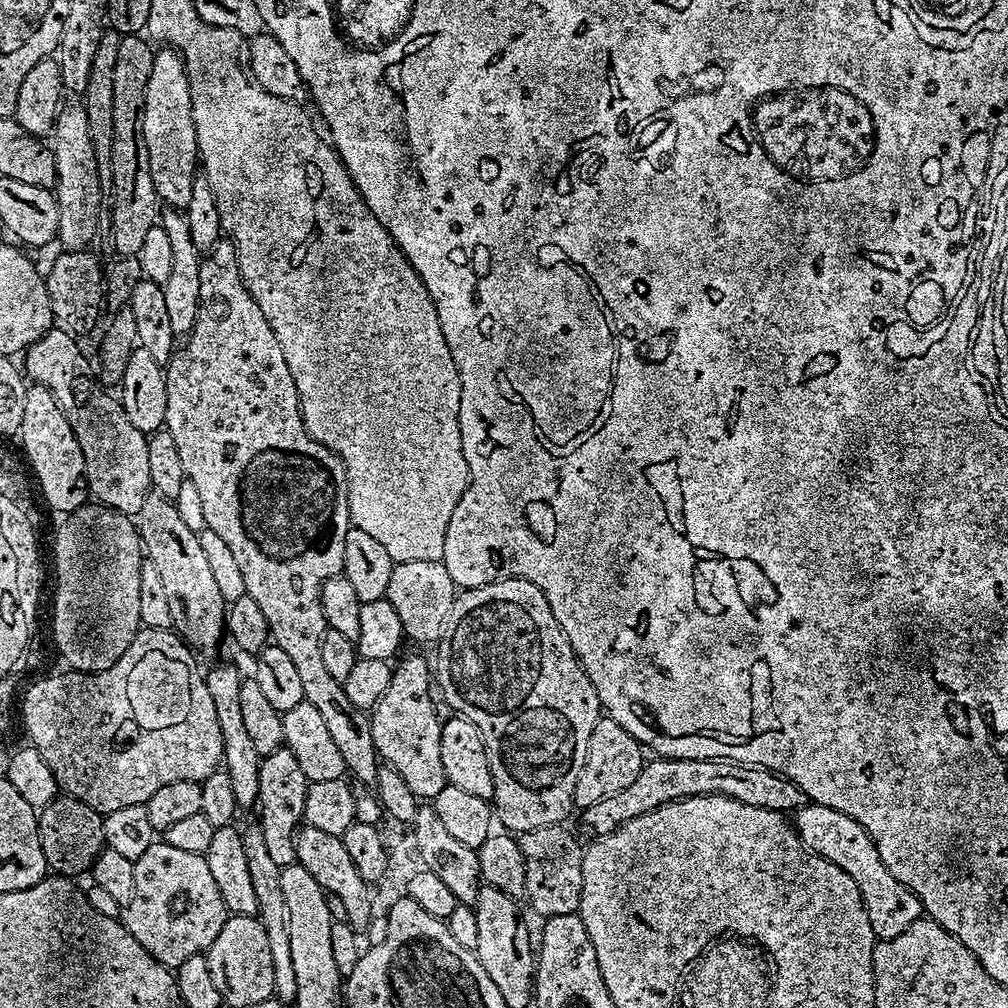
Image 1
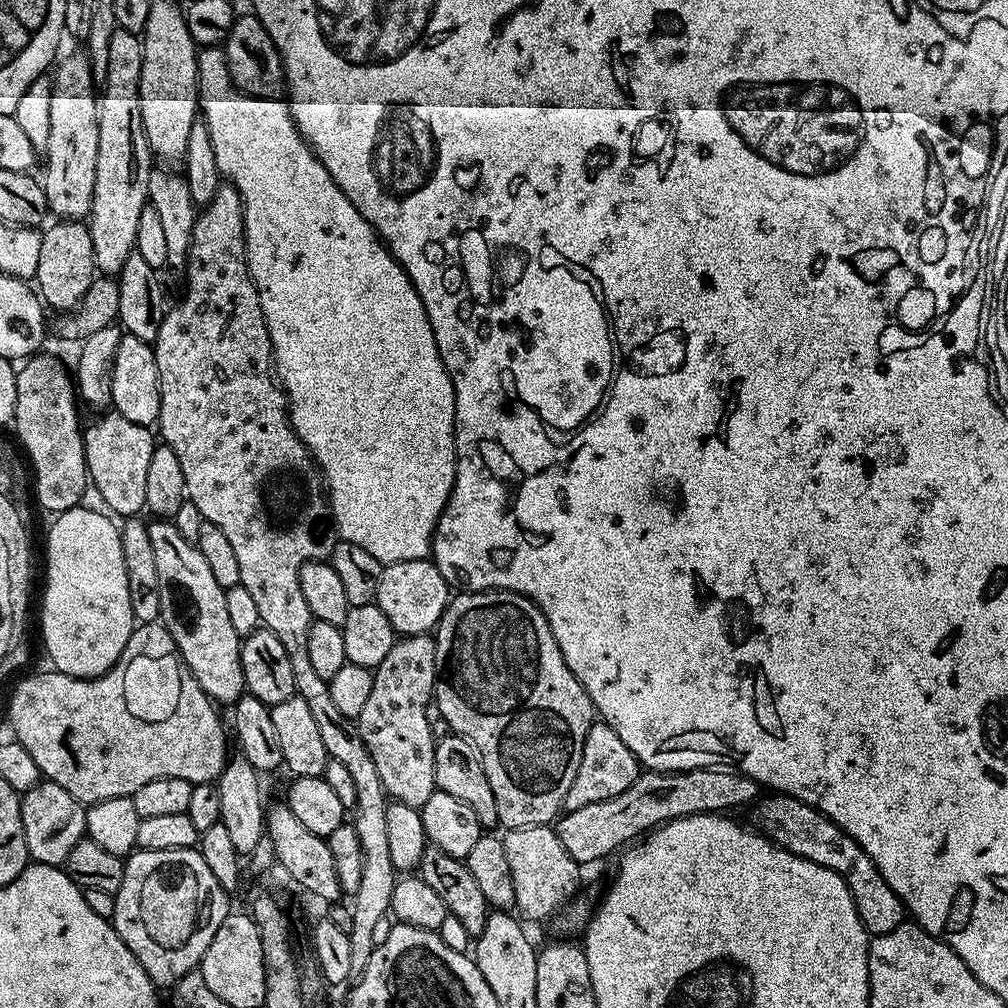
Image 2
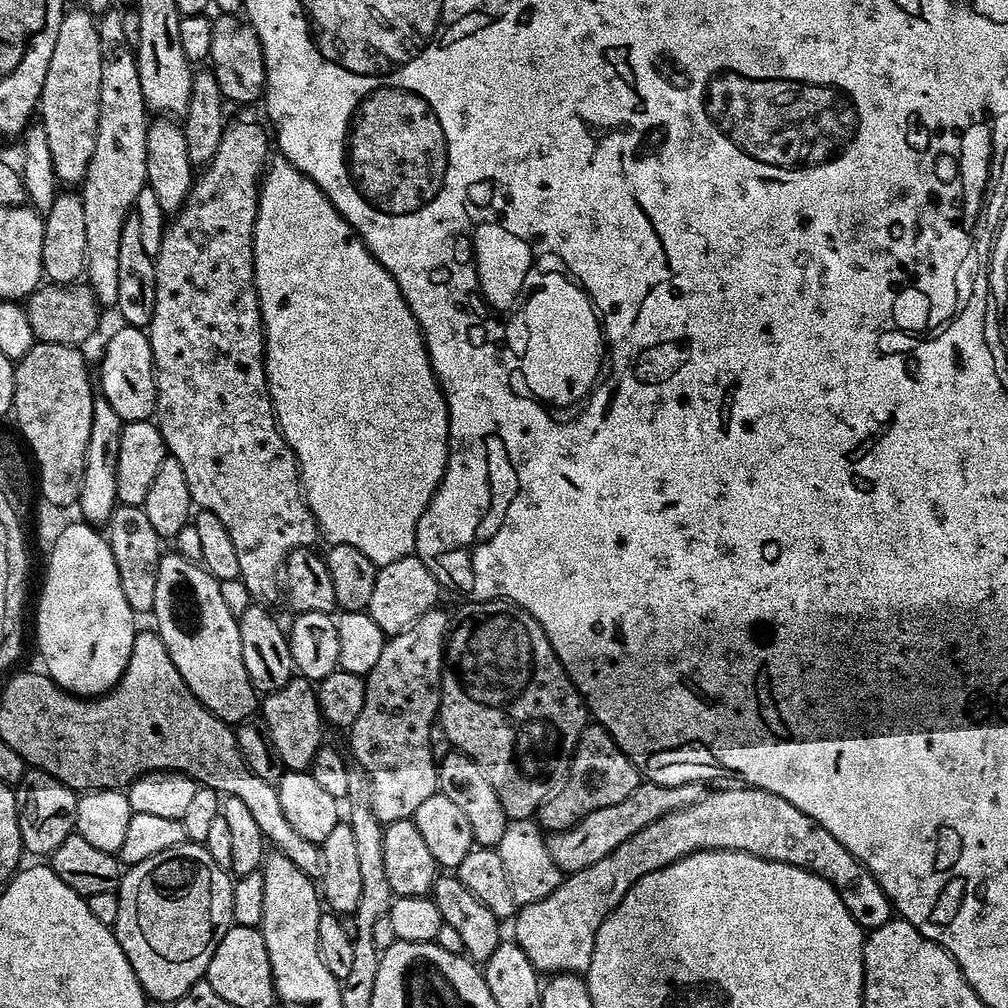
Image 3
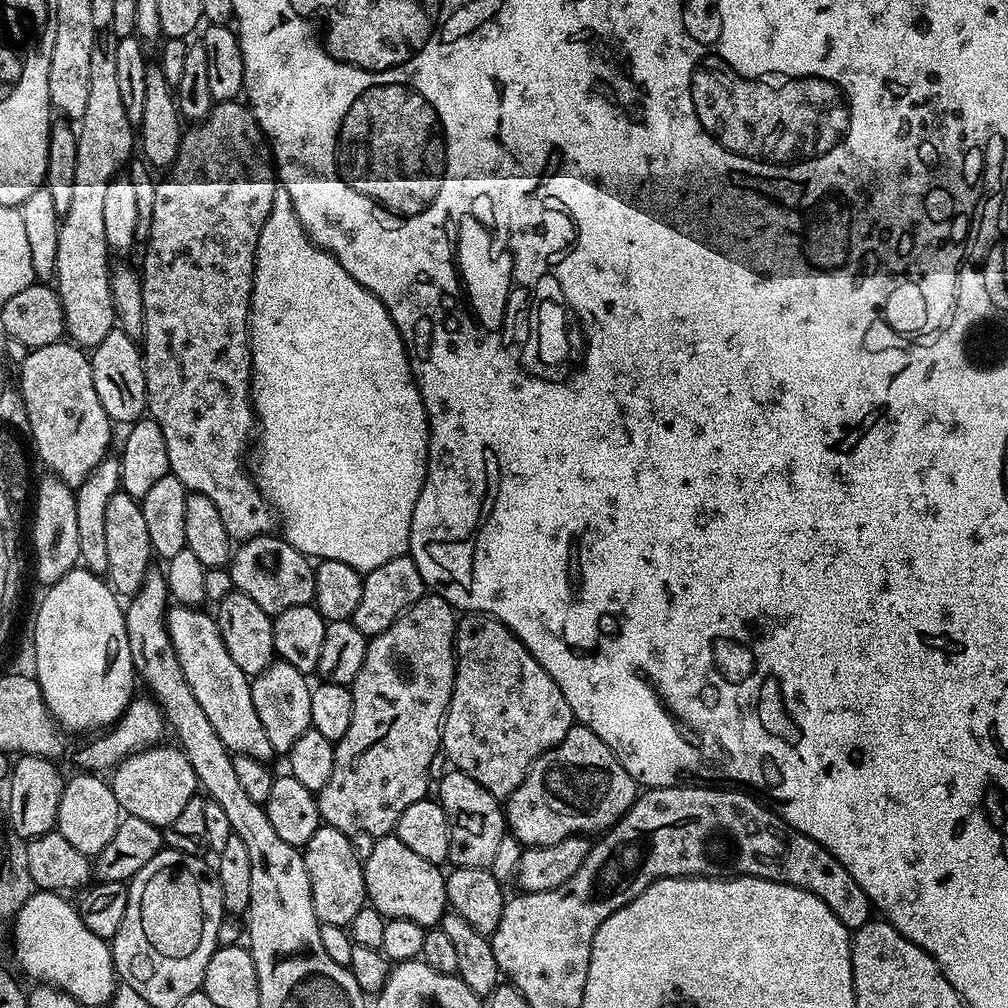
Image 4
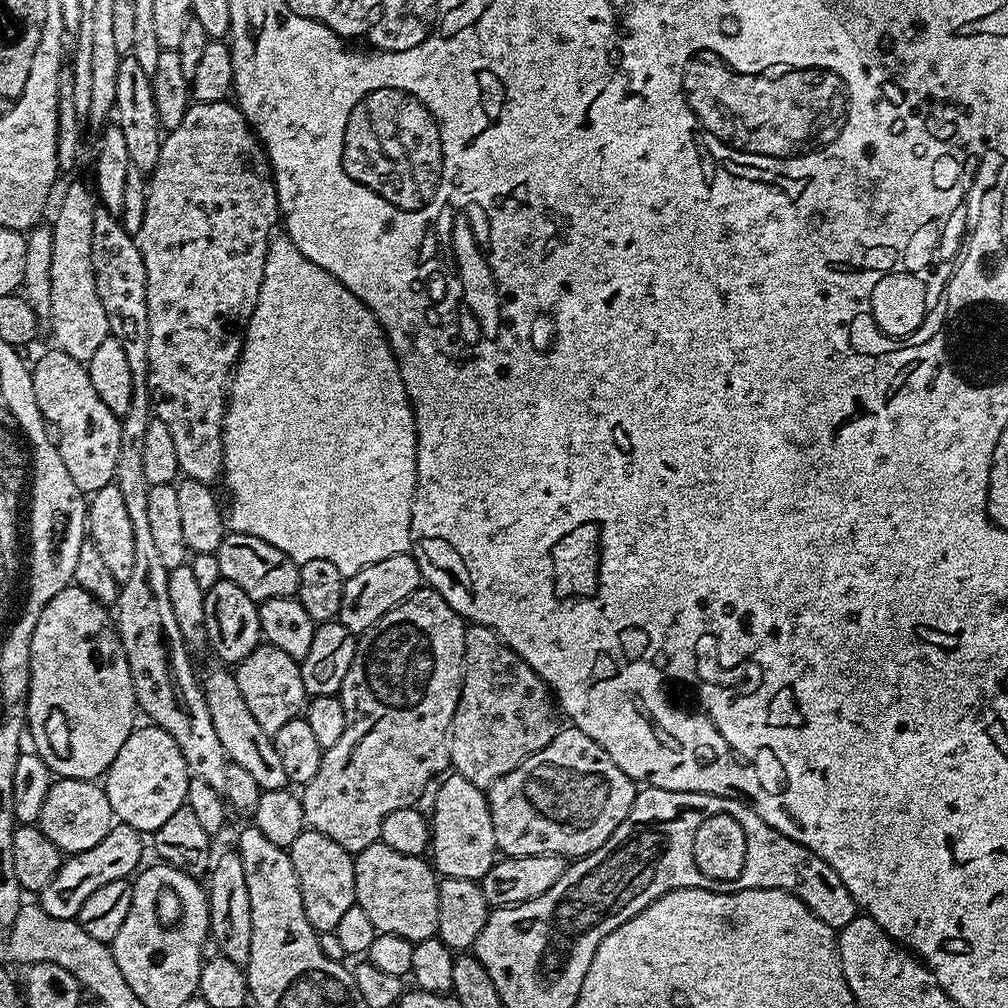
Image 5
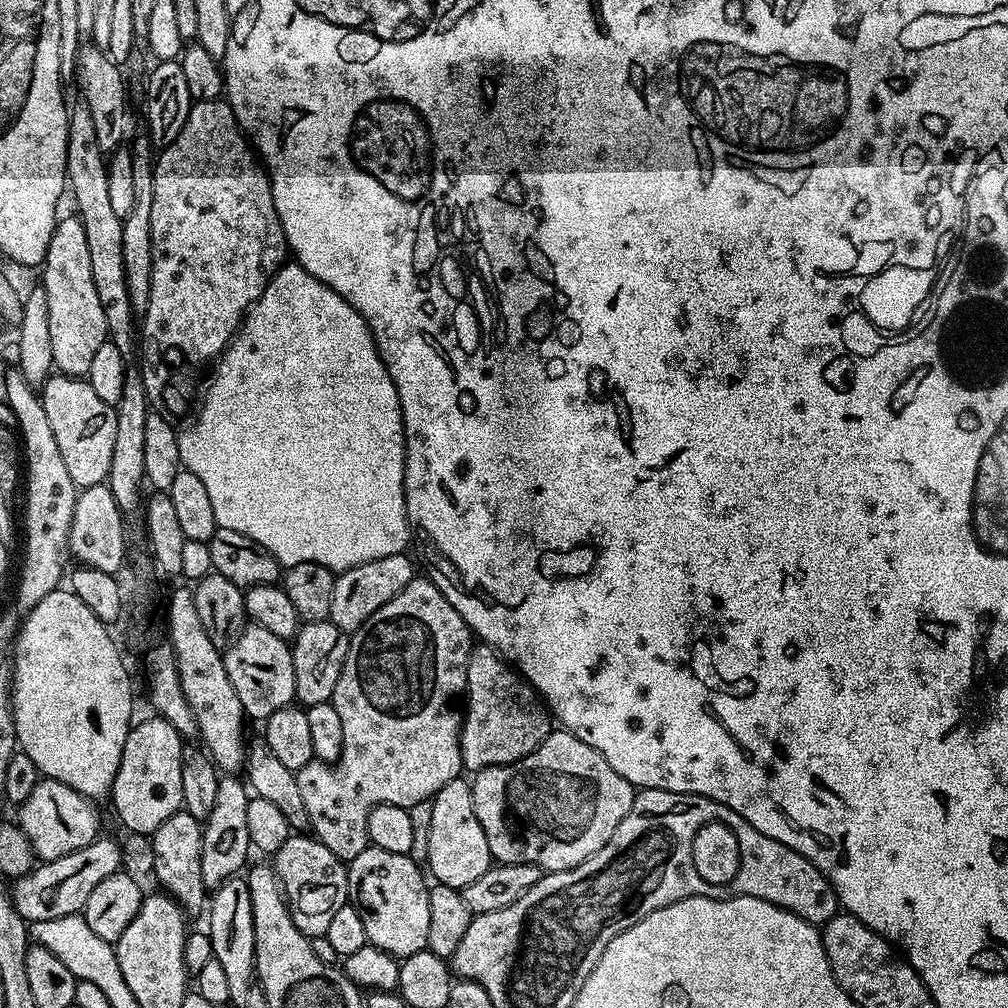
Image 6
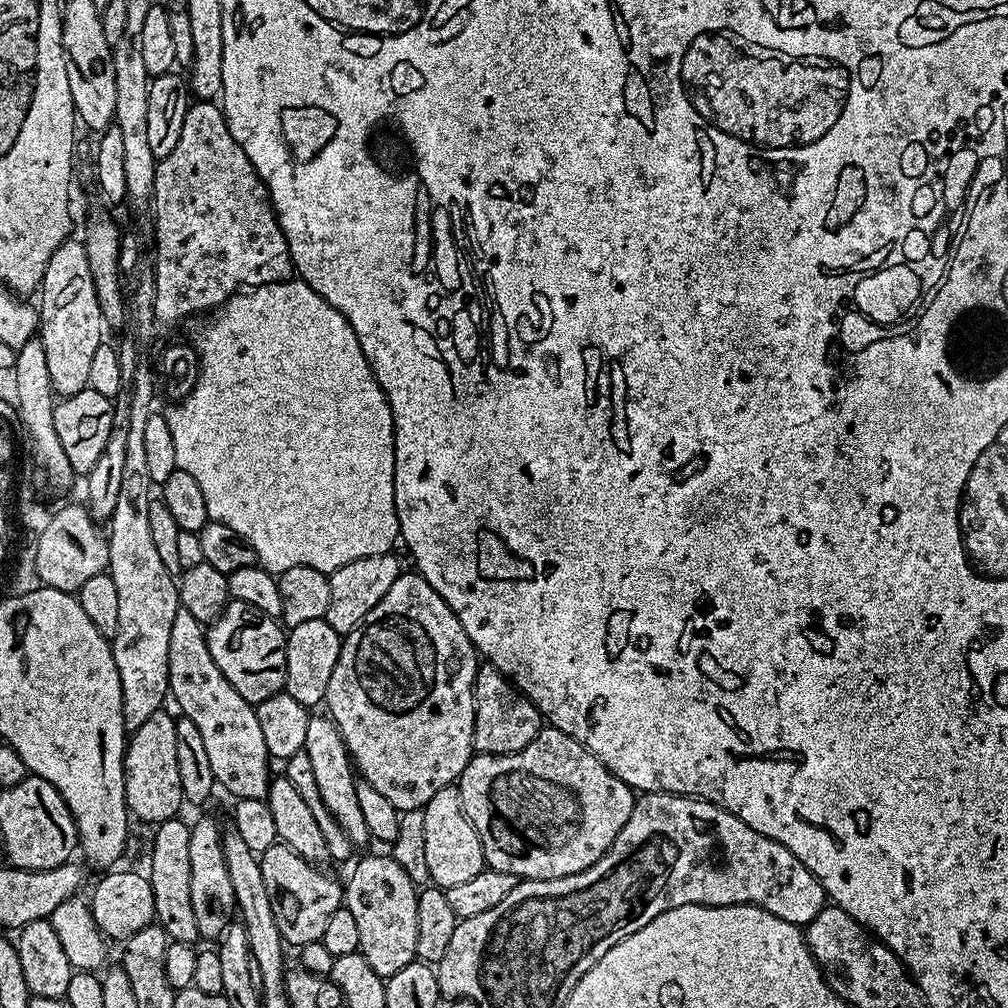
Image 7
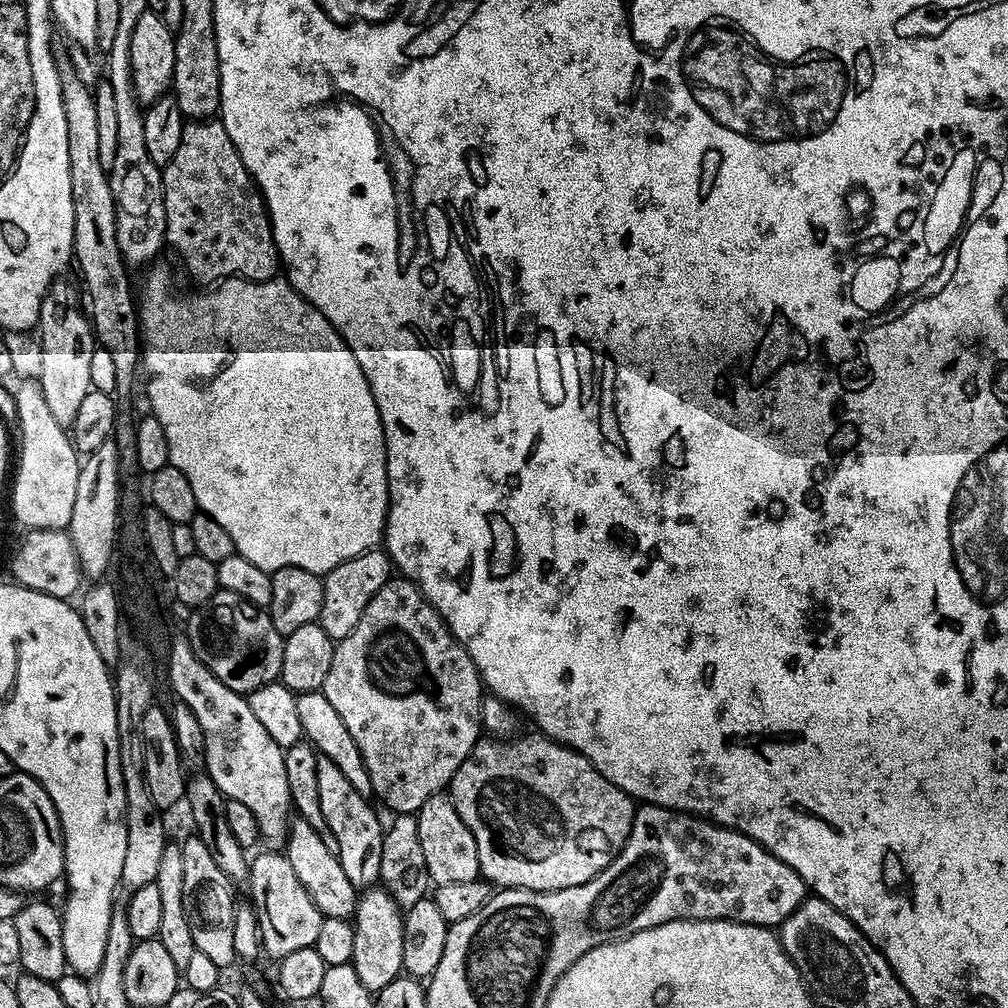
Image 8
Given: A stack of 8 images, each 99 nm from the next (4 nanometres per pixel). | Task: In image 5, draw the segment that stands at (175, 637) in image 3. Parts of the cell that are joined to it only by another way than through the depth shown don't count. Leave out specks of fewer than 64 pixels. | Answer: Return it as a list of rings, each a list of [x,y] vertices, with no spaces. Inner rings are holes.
[[[216,667],[220,668],[210,669],[205,676],[203,673],[202,687],[218,742],[222,742],[222,750],[226,750],[231,763],[243,766],[263,791],[288,788],[286,769],[282,767],[282,758],[278,758],[278,750],[274,750],[272,737],[266,734],[266,730],[262,730],[262,726],[258,726],[254,714],[250,714],[250,706],[246,706],[246,698],[242,698],[242,690],[238,690],[235,675],[227,667]]]

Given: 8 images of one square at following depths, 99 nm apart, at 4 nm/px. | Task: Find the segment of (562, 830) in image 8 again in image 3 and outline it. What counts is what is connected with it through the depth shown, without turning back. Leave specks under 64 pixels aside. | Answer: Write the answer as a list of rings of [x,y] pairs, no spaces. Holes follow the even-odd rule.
[[[592,722],[585,727],[576,744],[576,755],[562,783],[541,804],[538,811],[540,827],[549,833],[573,828],[580,819],[602,806],[614,806],[622,798],[630,798],[642,777],[631,758],[614,742],[612,735],[601,724]]]

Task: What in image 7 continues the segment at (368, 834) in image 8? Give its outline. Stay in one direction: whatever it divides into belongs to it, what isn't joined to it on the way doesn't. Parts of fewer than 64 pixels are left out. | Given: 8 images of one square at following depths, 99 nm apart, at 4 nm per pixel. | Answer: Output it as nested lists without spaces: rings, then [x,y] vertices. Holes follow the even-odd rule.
[[[309,715],[303,752],[306,758],[310,758],[310,767],[314,769],[314,783],[318,785],[318,794],[326,810],[332,815],[333,825],[342,829],[353,846],[369,843],[366,817],[362,815],[362,809],[358,806],[358,794],[356,793],[358,776],[348,754],[348,747],[345,746],[344,739],[336,729],[336,723],[327,715]]]

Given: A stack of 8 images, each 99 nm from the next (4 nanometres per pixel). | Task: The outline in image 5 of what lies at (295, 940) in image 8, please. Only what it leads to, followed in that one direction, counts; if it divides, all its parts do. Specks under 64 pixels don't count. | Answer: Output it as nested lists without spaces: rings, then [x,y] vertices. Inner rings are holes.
[[[305,830],[302,834],[298,834],[298,838],[294,838],[290,855],[294,862],[294,870],[298,874],[298,882],[302,890],[302,906],[306,910],[306,918],[310,926],[315,928],[317,933],[335,932],[342,914],[346,914],[346,910],[350,910],[350,906],[356,902],[356,883],[354,882],[356,861],[353,853],[342,850],[342,846],[338,846],[334,838],[326,838],[326,834]]]

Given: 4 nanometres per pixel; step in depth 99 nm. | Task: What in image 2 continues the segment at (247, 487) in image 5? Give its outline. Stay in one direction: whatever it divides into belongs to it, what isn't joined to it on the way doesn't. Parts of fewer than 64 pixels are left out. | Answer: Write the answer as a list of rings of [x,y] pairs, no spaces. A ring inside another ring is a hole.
[[[205,47],[196,57],[196,70],[202,119],[210,130],[210,142],[214,142],[218,170],[221,177],[232,176],[231,187],[240,193],[240,200],[244,203],[244,245],[248,255],[248,272],[256,283],[264,321],[272,339],[274,368],[288,398],[292,429],[308,447],[322,473],[335,531],[339,539],[354,542],[362,546],[366,554],[374,554],[382,566],[394,562],[427,560],[432,550],[432,534],[436,531],[436,523],[456,484],[456,391],[438,354],[438,342],[434,342],[434,330],[430,326],[426,306],[416,293],[412,280],[405,274],[404,267],[392,257],[378,239],[375,228],[352,205],[350,198],[346,198],[326,166],[322,166],[320,159],[297,131],[289,105],[283,99],[259,100],[236,91],[228,76],[223,47]]]

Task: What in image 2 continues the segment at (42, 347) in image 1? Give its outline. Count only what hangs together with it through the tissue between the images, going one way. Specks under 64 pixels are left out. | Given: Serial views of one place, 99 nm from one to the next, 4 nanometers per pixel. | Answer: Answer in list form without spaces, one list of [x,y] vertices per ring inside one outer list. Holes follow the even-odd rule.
[[[115,410],[101,416],[104,417],[89,428],[87,425],[84,432],[90,484],[94,492],[96,488],[97,494],[104,499],[109,513],[117,512],[120,518],[132,518],[145,511],[146,474],[149,473],[150,456],[154,454],[157,441],[151,427],[130,422]]]

